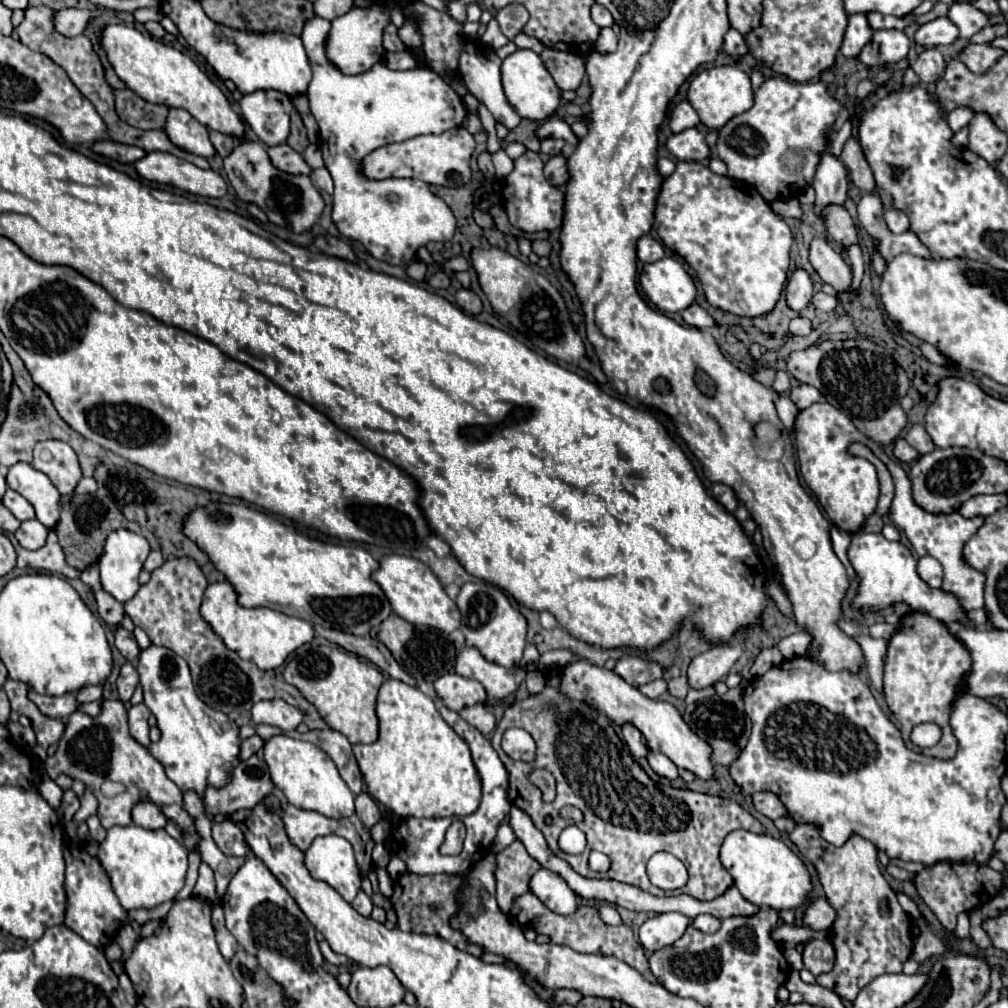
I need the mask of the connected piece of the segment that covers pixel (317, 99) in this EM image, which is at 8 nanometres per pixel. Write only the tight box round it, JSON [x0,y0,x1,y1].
[301,17,467,265]

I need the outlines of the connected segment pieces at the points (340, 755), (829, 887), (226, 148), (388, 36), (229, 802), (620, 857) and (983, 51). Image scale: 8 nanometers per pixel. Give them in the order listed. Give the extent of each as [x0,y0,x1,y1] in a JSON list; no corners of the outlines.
[[285,729,363,795],[789,825,913,1001],[209,131,235,157],[383,25,407,51],[203,755,273,819],[491,687,765,901],[959,45,1003,73]]

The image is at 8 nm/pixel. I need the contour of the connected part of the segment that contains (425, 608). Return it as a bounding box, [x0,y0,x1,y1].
[371,555,461,633]

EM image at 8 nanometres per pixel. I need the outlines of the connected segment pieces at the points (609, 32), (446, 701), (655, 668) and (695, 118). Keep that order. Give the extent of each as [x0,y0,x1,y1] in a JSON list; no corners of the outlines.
[[595,29,617,53],[433,673,485,711],[615,655,663,687],[669,101,699,133]]

